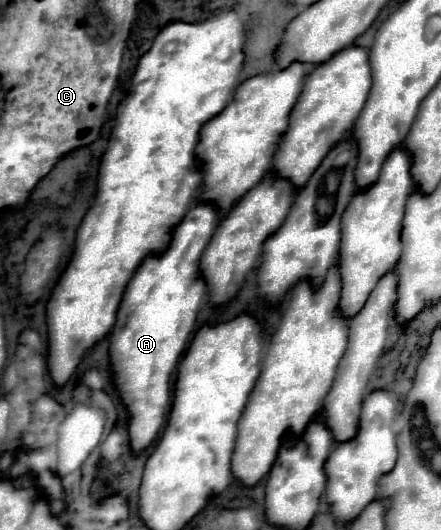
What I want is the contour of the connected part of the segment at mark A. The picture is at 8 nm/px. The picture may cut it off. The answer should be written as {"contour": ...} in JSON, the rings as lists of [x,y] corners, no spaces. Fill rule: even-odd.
{"contour":[[[200,202],[174,228],[172,242],[162,256],[148,256],[132,276],[118,320],[110,336],[110,362],[114,384],[128,410],[128,436],[134,454],[142,454],[164,424],[170,404],[170,374],[176,368],[194,332],[196,314],[206,296],[206,284],[200,276],[200,256],[218,226],[218,212],[212,204]]]}

